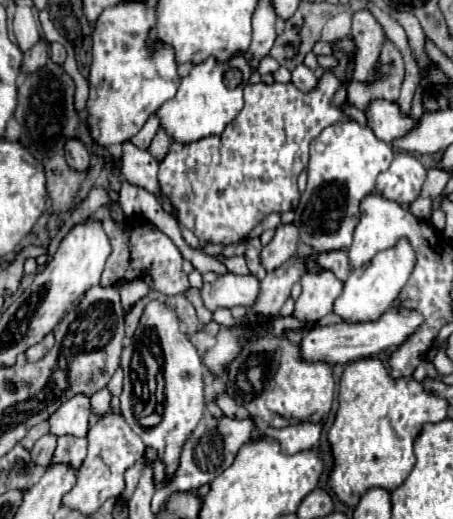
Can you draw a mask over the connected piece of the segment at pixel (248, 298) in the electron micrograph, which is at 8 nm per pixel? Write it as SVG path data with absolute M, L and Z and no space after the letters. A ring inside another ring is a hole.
M220 275L214 283L202 285L202 299L206 309L214 311L218 307L252 307L260 295L260 281L254 275Z

